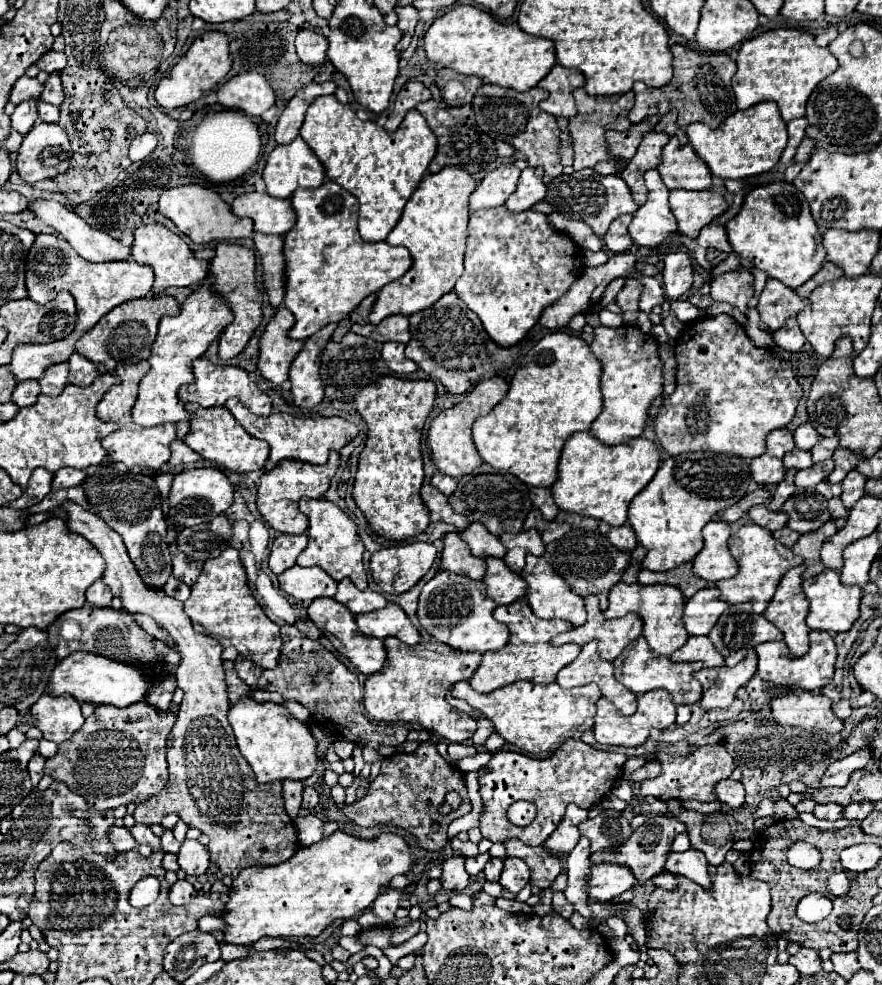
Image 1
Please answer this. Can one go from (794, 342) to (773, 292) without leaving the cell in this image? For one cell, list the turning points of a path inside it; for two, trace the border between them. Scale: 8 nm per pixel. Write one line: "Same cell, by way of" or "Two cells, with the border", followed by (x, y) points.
Two cells, with the border (772, 332), (778, 331), (780, 327), (783, 327), (783, 324), (786, 324), (786, 321), (788, 319), (797, 318)

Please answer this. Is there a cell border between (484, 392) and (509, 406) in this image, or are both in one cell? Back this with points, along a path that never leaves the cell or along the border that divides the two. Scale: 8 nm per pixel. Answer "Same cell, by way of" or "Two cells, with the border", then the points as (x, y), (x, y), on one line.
Two cells, with the border (483, 462), (472, 439), (472, 427), (478, 417), (490, 413), (504, 398), (509, 389), (508, 379)

